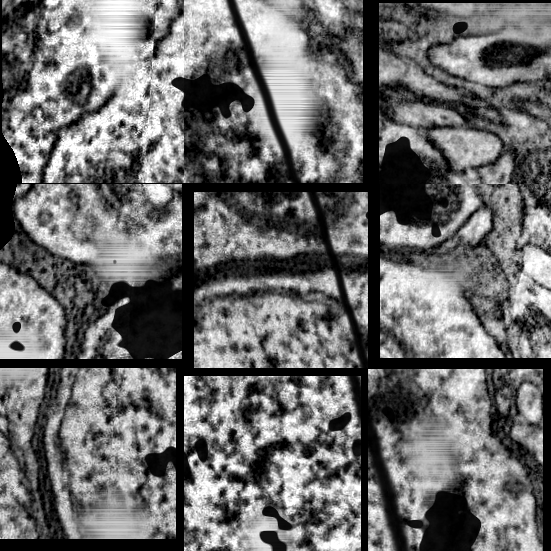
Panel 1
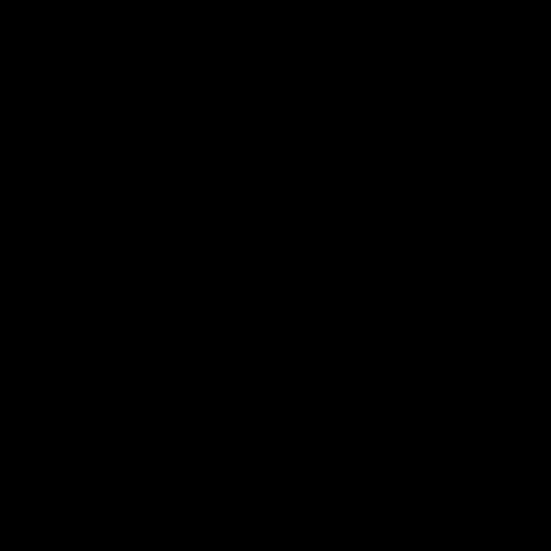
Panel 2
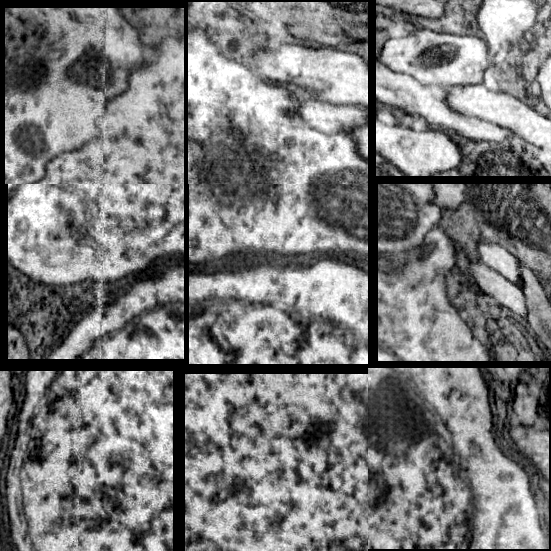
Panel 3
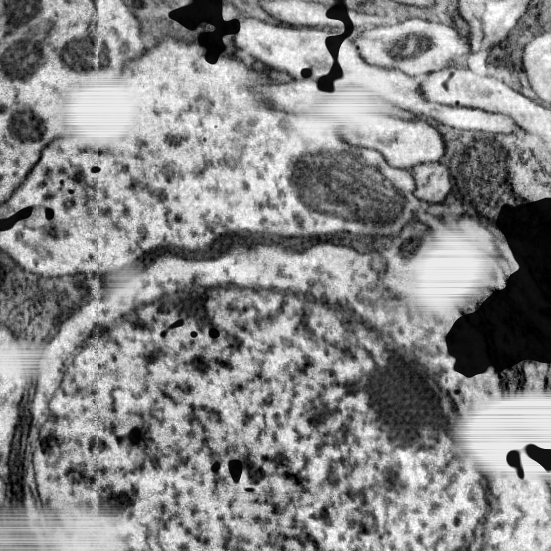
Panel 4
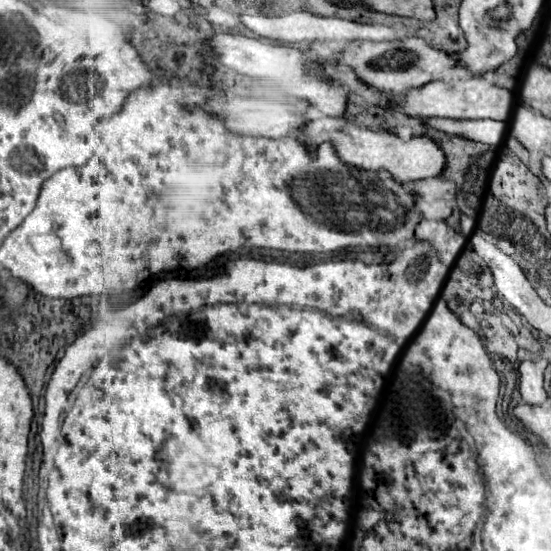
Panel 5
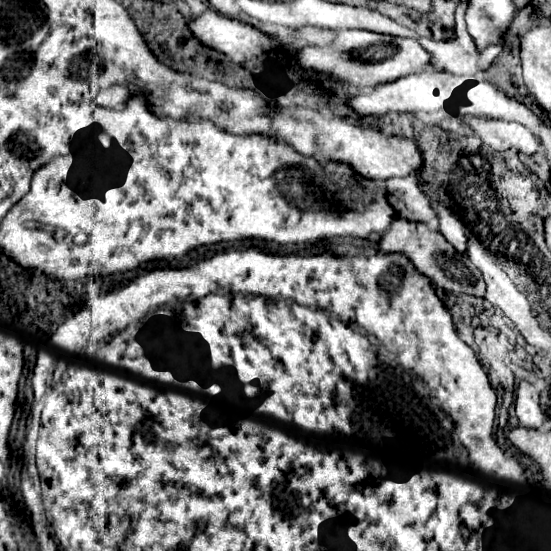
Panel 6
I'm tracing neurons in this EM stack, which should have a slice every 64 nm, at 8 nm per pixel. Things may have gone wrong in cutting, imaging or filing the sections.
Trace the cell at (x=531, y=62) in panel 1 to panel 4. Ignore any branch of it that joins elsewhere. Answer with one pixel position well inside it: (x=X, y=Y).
(x=416, y=47)

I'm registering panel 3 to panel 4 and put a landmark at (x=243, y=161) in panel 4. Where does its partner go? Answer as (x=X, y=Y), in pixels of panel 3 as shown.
(x=246, y=178)

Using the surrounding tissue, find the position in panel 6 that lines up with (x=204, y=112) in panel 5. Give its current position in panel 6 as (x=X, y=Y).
(x=203, y=101)

